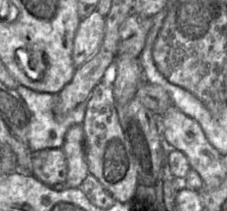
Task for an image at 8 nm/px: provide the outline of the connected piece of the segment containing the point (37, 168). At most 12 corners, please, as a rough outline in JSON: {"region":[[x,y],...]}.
{"region":[[62,148],[34,152],[32,175],[47,186],[66,182]]}

